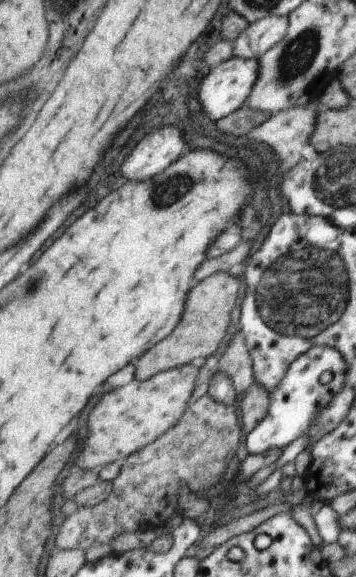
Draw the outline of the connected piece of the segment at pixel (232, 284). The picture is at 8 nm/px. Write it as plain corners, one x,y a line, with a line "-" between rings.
225,271
215,273
194,286
187,299
186,311
183,313
178,327
137,362
137,378
149,380
155,375
177,368
177,366
185,366
189,362
193,362
195,358
209,358
211,354
215,354
231,326
239,290
241,290
241,280

